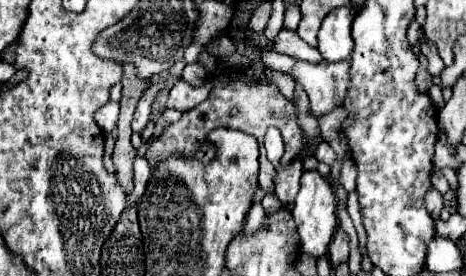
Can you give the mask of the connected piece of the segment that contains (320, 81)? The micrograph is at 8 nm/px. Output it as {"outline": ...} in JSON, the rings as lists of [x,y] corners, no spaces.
{"outline":[[[266,51],[262,55],[262,63],[266,67],[272,67],[274,71],[280,71],[280,73],[286,73],[290,75],[294,81],[298,81],[302,85],[302,89],[308,93],[308,99],[310,99],[310,107],[314,111],[316,117],[332,111],[334,107],[340,107],[344,97],[346,97],[346,91],[348,91],[348,85],[350,85],[350,61],[340,61],[340,63],[328,63],[328,61],[320,61],[320,63],[308,63],[308,61],[300,61],[300,59],[294,59],[294,57],[288,57],[288,55],[282,55],[282,53],[276,53],[276,51]]]}

